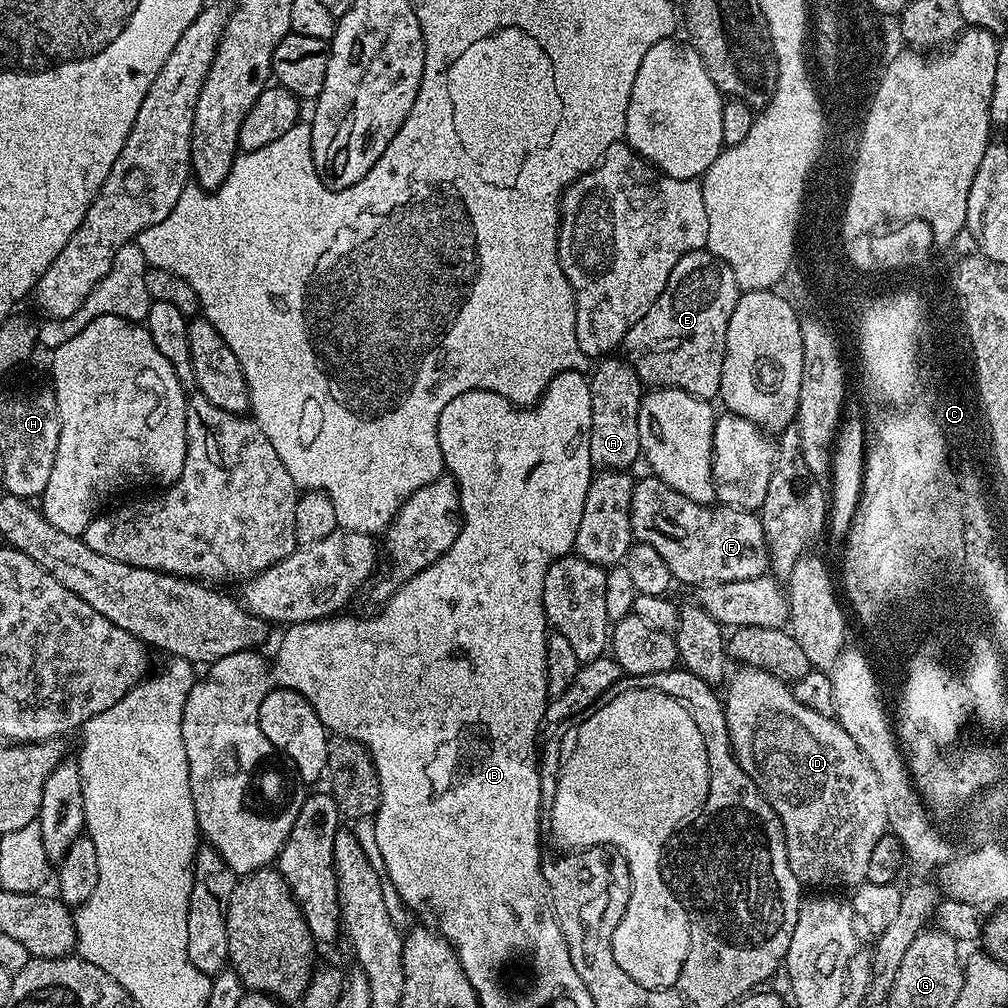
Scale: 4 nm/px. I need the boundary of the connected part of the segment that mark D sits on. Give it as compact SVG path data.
M744 666L736 671L731 673L730 683L727 685L728 693L725 691L722 696L726 724L730 730L730 742L734 754L738 758L738 766L742 766L742 770L746 770L746 774L750 774L754 786L758 786L758 790L766 798L766 802L770 802L770 806L774 806L774 814L778 814L778 818L782 822L782 830L786 838L786 854L790 862L790 870L794 870L794 878L798 878L798 882L805 889L855 889L856 885L867 880L866 869L870 866L870 853L874 851L874 846L878 846L878 838L882 838L888 831L886 801L882 799L882 785L878 783L878 774L874 774L874 766L870 766L870 762L866 762L866 754L862 754L862 750L858 750L858 742L854 742L854 738L850 738L850 734L846 734L846 730L842 730L842 726L836 723L832 716L823 716L818 714L818 710L810 710L810 706L802 706L802 702L798 702L794 698L791 687L785 681L779 680L774 674L761 668Z

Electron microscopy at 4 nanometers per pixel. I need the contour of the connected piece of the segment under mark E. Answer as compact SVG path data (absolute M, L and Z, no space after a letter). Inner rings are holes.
M701 250L686 254L678 266L670 270L666 290L662 290L658 302L654 302L654 306L650 306L650 310L646 310L646 314L642 314L642 318L638 318L638 322L634 322L624 335L622 352L628 364L645 385L686 390L707 401L719 397L722 362L726 354L726 330L730 314L734 314L734 306L741 295L734 270L730 270L730 266L726 266L726 262L719 260L714 253Z

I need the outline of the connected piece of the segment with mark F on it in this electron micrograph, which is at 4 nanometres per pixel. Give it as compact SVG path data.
M651 474L645 480L637 479L632 485L630 502L630 526L632 535L639 543L654 546L662 554L666 566L670 566L673 581L684 584L721 584L722 582L742 582L742 578L758 578L769 571L768 543L762 530L762 522L756 512L742 512L738 508L709 506L690 502L678 490L670 490L666 482Z

